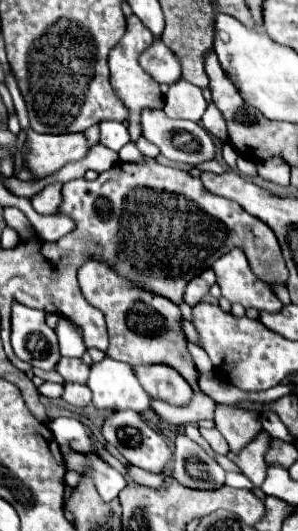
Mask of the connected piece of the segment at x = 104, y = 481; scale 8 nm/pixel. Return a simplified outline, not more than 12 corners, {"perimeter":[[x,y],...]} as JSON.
{"perimeter":[[87,455],[103,501],[113,501],[127,485],[123,475],[93,455]]}

